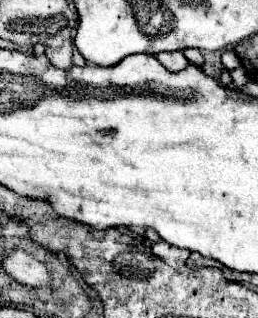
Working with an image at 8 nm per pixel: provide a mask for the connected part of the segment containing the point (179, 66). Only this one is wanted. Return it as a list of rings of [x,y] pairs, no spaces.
[[[162,51],[162,53],[154,55],[154,57],[156,57],[168,71],[182,71],[182,69],[186,69],[186,65],[188,65],[184,53],[180,53],[180,51]]]

